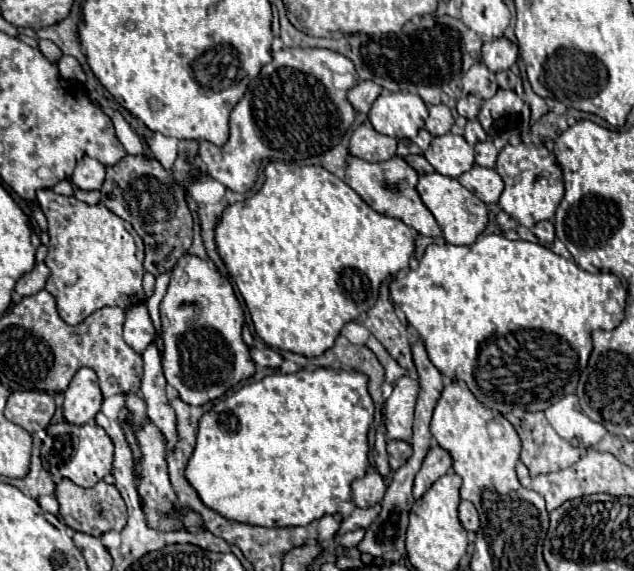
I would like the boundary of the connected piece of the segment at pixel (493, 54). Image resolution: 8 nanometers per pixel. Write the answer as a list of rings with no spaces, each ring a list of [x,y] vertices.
[[[506,37],[488,41],[482,45],[482,61],[494,73],[510,69],[512,63],[516,61],[516,57],[518,57],[518,47],[512,41],[508,41]]]

